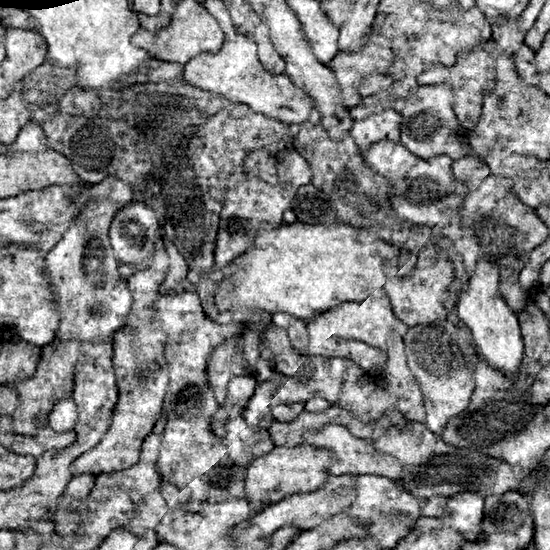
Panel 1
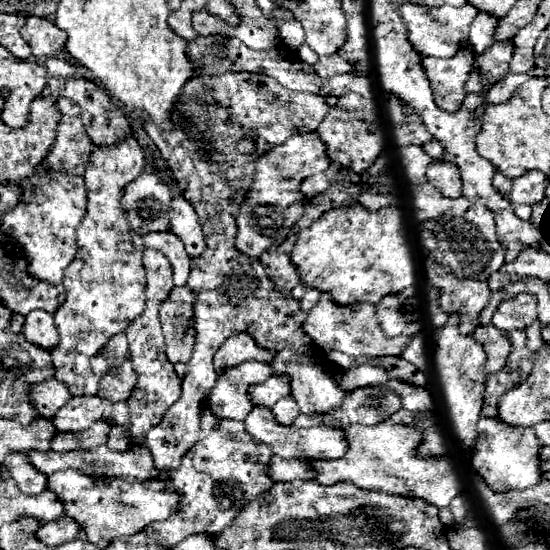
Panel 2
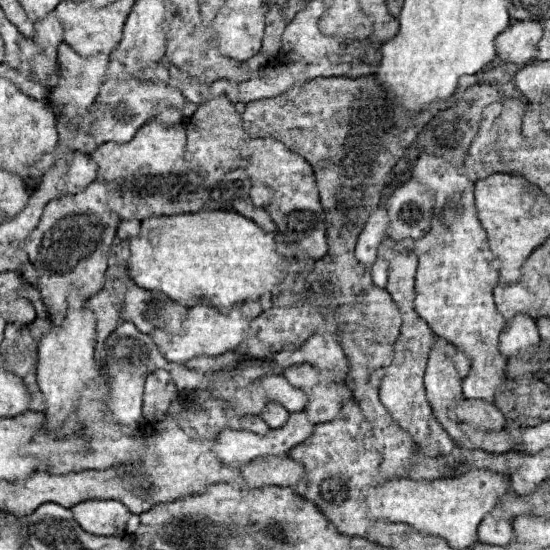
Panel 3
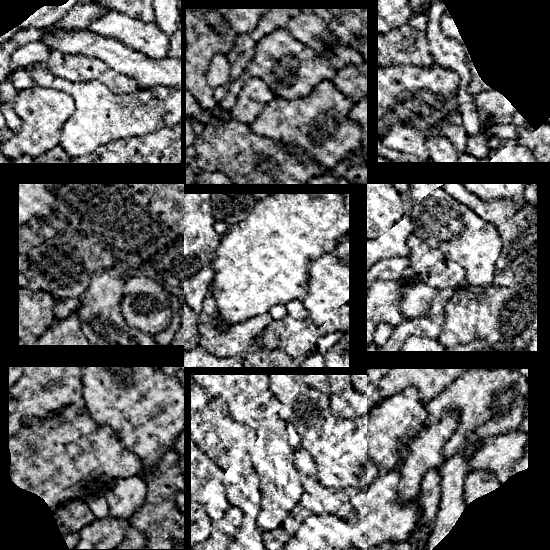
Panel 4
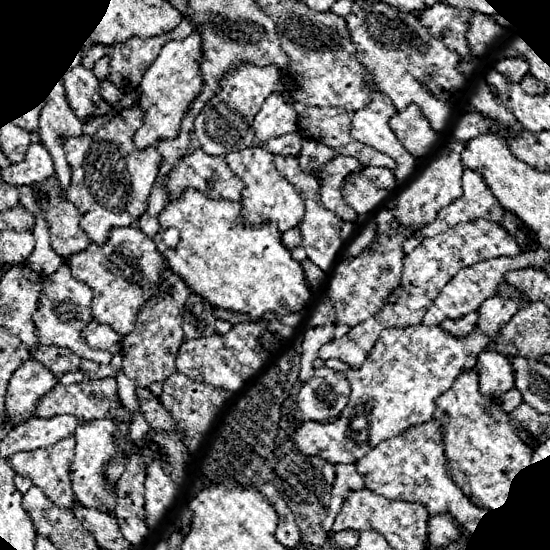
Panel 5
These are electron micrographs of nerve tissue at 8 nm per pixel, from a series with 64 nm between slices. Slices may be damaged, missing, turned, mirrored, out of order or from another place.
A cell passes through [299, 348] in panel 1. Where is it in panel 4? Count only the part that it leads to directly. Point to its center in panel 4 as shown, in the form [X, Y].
[297, 310]

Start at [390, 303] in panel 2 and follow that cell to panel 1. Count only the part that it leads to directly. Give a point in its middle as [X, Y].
[417, 298]

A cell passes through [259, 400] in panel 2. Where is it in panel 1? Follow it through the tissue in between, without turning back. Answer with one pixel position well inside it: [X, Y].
[300, 379]

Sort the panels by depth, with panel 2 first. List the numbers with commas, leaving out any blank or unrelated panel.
2, 3, 5, 4, 1

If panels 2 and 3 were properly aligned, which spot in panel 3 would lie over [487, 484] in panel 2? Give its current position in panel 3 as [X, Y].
[31, 476]

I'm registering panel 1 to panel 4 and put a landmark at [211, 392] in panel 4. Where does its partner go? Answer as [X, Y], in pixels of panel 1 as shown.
[156, 323]

